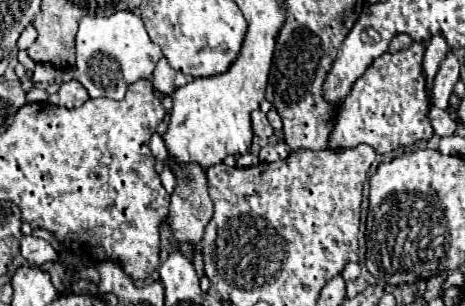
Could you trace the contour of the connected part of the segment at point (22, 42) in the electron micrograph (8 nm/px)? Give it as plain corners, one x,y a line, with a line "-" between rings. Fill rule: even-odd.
27,25
25,31
21,33
19,41
17,41
17,47
19,47
19,49
29,49
35,39
37,39
37,29
35,29
33,25

